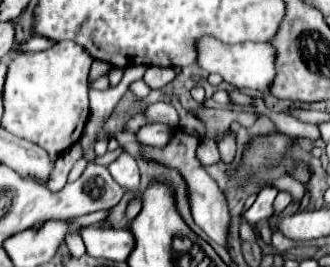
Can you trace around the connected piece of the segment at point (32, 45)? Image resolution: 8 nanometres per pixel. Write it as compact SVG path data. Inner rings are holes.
M36 35L36 37L32 37L32 39L26 41L24 51L26 51L26 49L28 49L28 51L44 51L44 49L48 49L48 47L52 47L52 45L54 45L52 41L48 41L48 39L40 39L40 35Z

